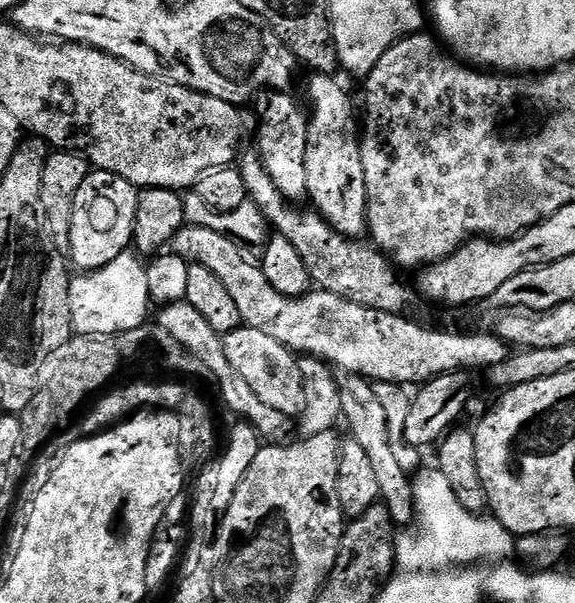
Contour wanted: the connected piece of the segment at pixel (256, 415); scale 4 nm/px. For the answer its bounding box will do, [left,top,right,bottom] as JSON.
[155,302,295,442]

